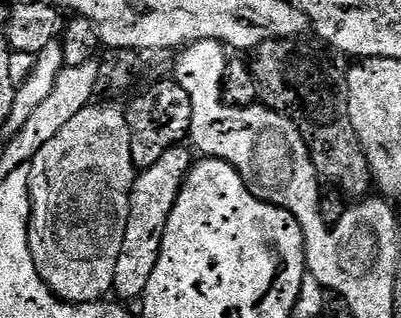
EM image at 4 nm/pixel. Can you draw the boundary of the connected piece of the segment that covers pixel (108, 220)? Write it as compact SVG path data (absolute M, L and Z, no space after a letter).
M90 104L79 112L79 116L74 116L65 127L58 132L39 152L33 157L29 166L29 201L31 203L31 213L29 215L29 247L31 256L35 260L35 268L39 276L49 285L50 290L57 295L63 302L100 302L112 291L113 281L115 280L115 268L119 265L119 252L123 252L123 236L127 236L127 216L131 208L131 192L133 182L139 173L133 165L131 156L131 128L127 128L125 110L113 104Z

